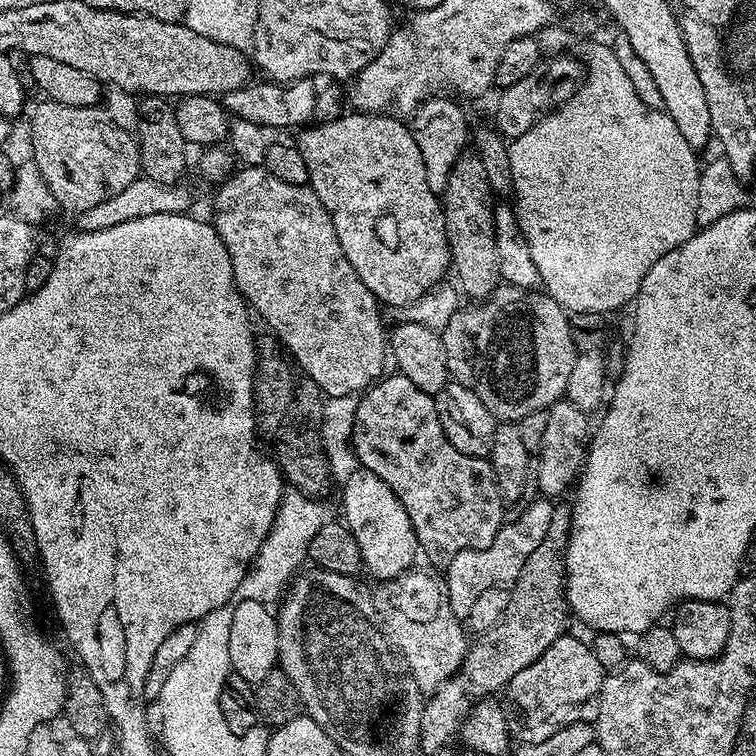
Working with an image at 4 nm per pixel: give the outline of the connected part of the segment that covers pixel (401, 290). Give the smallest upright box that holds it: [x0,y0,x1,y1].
[298,110,450,307]

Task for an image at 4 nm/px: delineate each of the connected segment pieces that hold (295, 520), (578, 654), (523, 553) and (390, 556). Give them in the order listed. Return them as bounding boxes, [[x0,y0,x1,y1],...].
[[237,491,333,602],[507,635,606,744],[446,498,557,617],[341,466,419,581]]

